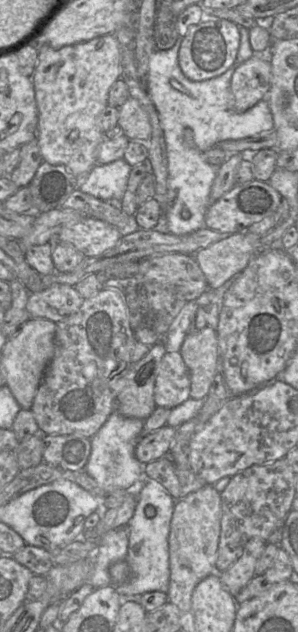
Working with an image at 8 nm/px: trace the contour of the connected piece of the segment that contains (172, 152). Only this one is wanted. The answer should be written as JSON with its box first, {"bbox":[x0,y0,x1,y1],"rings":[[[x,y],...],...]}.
{"bbox":[145,26,274,235],"rings":[[[239,26],[239,31],[240,45],[235,63],[220,76],[208,80],[192,81],[180,69],[178,53],[183,38],[178,37],[169,50],[154,50],[150,57],[145,88],[158,112],[159,123],[164,133],[169,172],[166,205],[164,213],[160,216],[160,225],[174,235],[185,235],[206,227],[205,215],[210,207],[211,187],[219,167],[207,163],[203,159],[203,153],[221,141],[244,139],[274,129],[273,116],[265,100],[259,101],[244,113],[237,113],[234,109],[234,96],[231,92],[232,75],[241,63],[254,55],[250,45],[249,30]]]}

